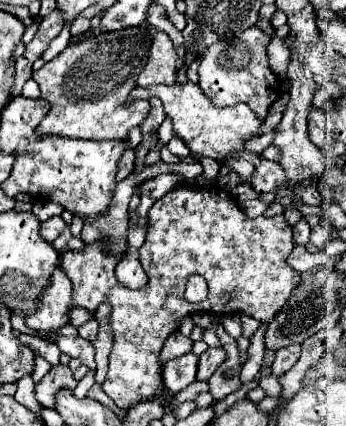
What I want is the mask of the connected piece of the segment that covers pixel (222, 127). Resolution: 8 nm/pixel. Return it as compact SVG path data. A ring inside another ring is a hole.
M191 82L171 84L171 86L157 84L149 88L135 86L131 90L131 96L127 98L127 104L135 100L151 100L151 98L159 98L163 102L165 116L171 118L173 122L173 136L181 138L193 154L201 154L207 158L229 156L235 150L243 152L243 144L245 144L243 138L251 138L263 124L263 120L259 120L257 114L247 104L237 104L229 108L213 106L209 98L203 94L203 90Z

